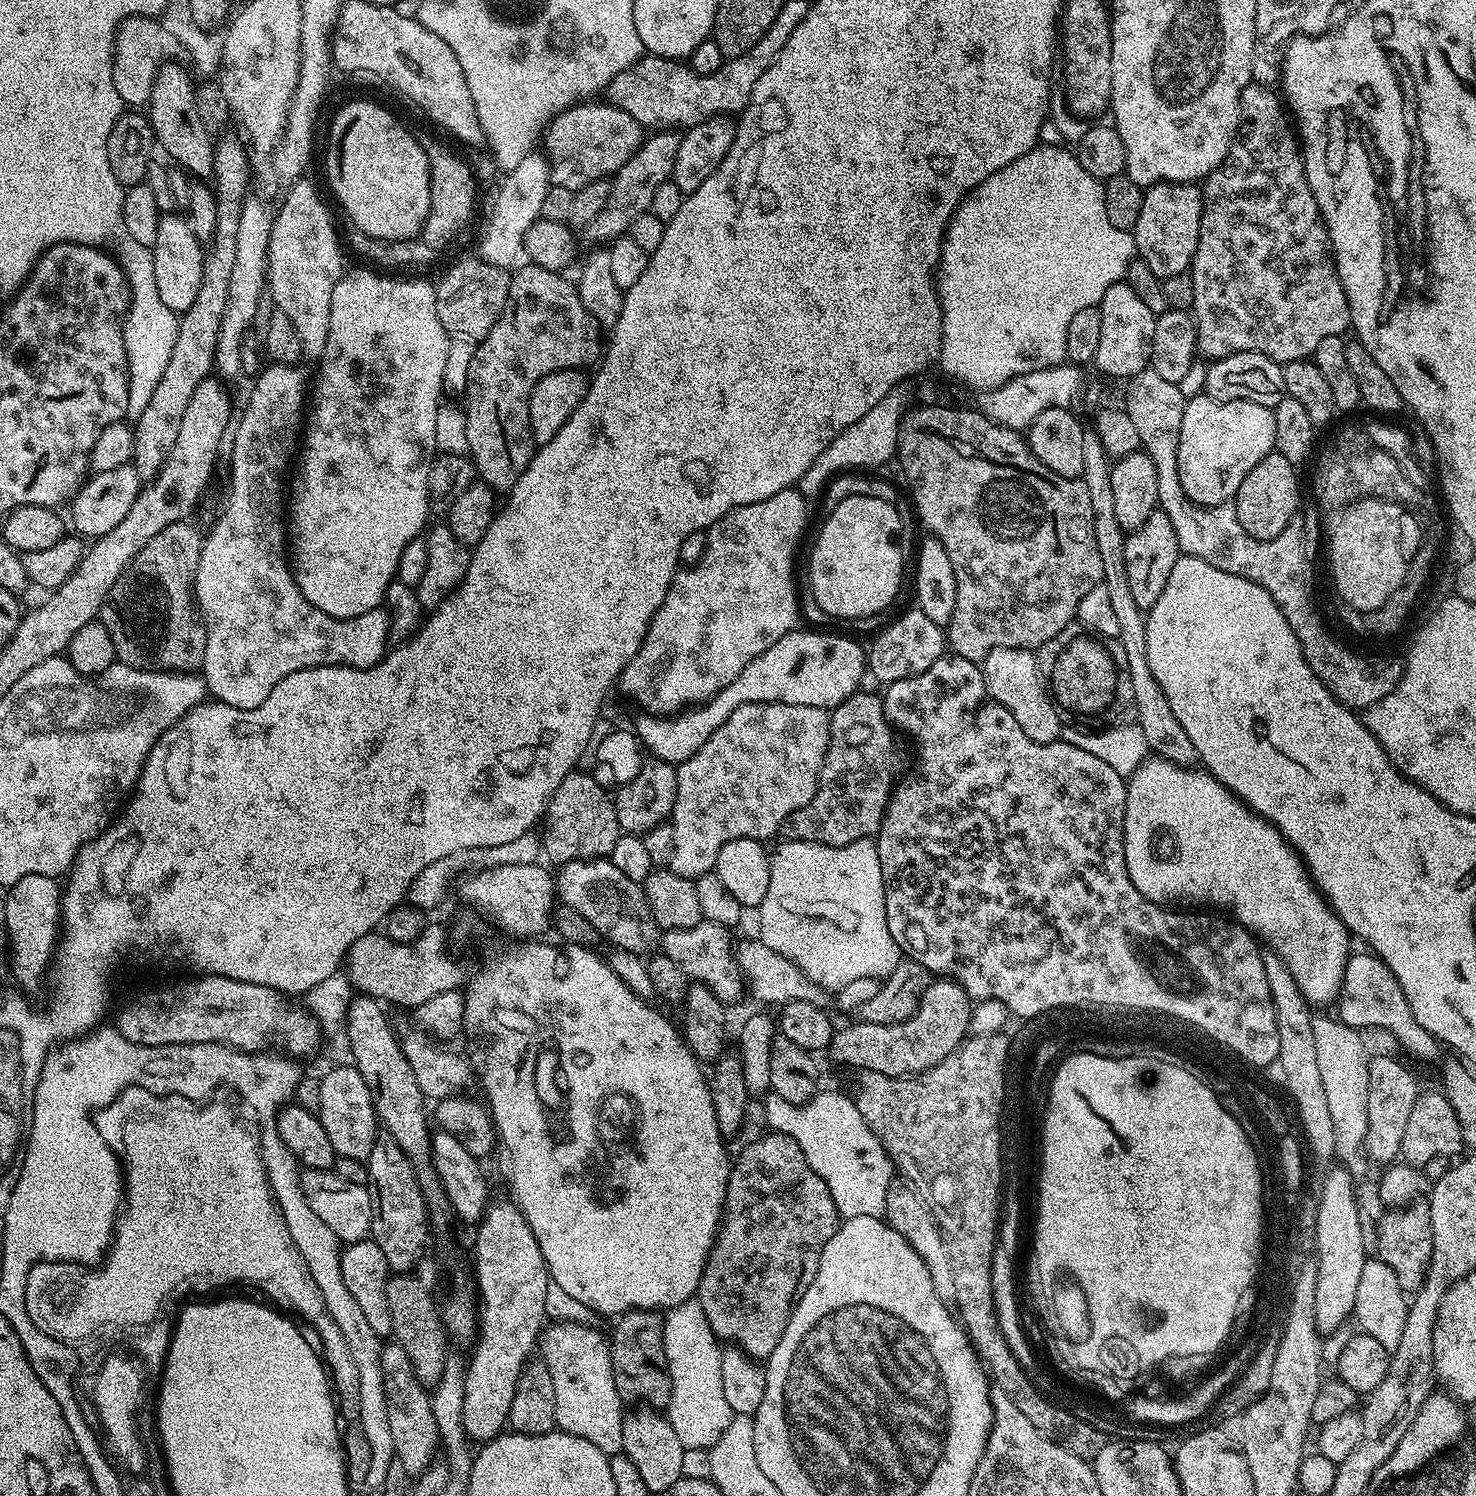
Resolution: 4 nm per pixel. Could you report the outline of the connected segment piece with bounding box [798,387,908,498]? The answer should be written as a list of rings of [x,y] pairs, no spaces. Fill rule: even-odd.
[[[899,387],[886,394],[886,398],[882,398],[882,402],[874,406],[874,410],[862,414],[862,418],[854,422],[854,426],[842,430],[842,434],[838,434],[838,438],[834,438],[834,442],[830,442],[830,446],[826,446],[826,450],[822,450],[818,458],[814,458],[814,466],[810,466],[810,470],[806,470],[806,474],[802,474],[798,482],[798,491],[805,498],[819,497],[828,481],[837,474],[844,474],[849,470],[876,470],[872,468],[880,468],[888,459],[893,459],[900,422],[906,411],[904,403],[908,400],[904,391],[903,387]]]

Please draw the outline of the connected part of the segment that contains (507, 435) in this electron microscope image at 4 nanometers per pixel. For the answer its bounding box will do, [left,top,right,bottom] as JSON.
[464,262,602,494]

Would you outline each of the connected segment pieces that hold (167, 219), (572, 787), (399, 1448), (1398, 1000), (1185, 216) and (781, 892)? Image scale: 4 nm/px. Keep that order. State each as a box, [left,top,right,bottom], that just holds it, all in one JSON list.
[[152,214,205,314],[542,770,621,866],[380,1342,441,1478],[1337,950,1442,1062],[1134,183,1204,277],[759,839,902,990]]

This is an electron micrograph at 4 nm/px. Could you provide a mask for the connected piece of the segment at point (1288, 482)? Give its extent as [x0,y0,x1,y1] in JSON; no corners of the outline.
[1234,451,1300,540]

